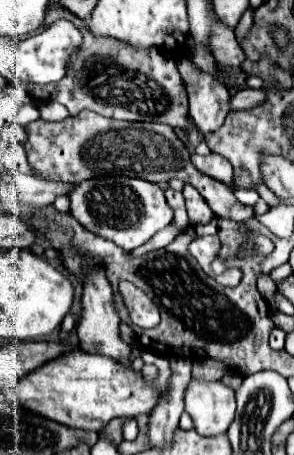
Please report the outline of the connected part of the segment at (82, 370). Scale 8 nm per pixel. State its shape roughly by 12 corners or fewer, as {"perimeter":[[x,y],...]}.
{"perimeter":[[70,352],[20,380],[28,410],[100,432],[152,414],[158,378],[102,354]]}

